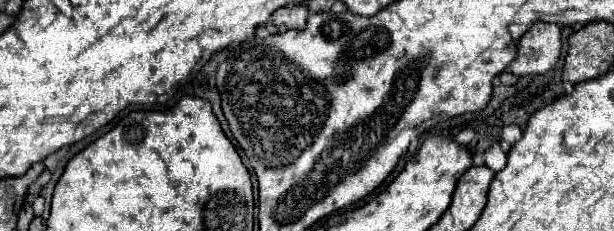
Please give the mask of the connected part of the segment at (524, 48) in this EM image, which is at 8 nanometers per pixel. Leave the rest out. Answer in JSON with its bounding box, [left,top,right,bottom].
[508,22,560,76]

